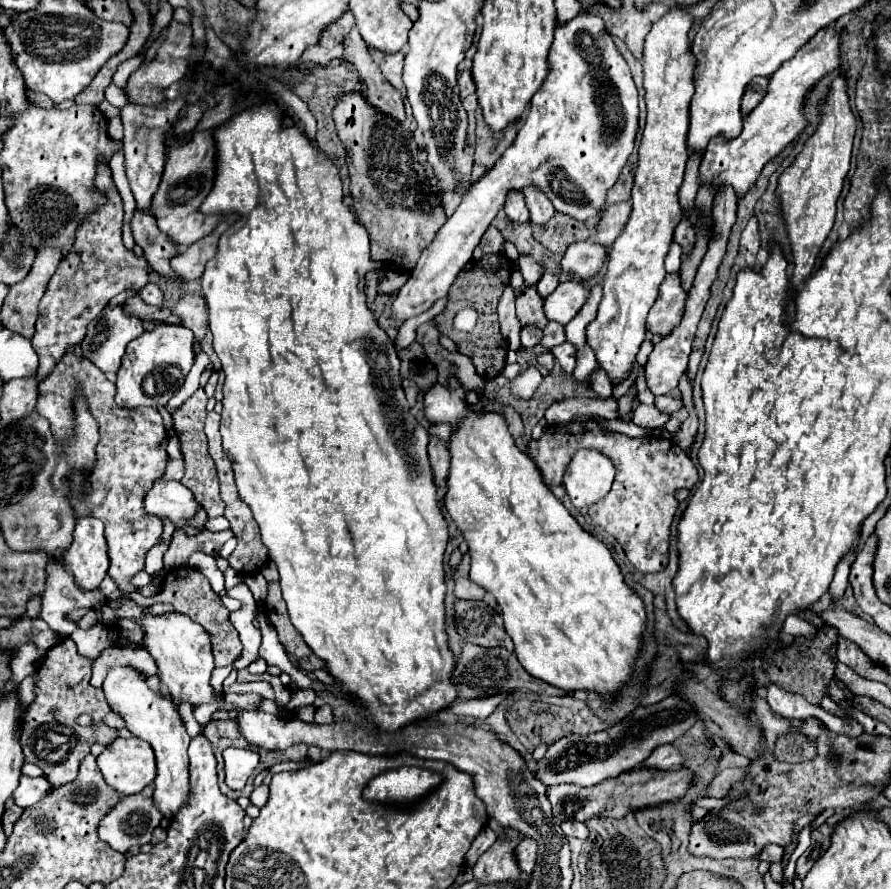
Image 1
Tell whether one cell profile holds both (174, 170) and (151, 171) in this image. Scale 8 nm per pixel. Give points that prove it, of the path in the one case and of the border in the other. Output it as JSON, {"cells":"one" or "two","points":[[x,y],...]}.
{"cells":"two","points":[[151,213],[151,203],[153,203],[154,194],[158,191],[158,186],[162,179],[167,149]]}

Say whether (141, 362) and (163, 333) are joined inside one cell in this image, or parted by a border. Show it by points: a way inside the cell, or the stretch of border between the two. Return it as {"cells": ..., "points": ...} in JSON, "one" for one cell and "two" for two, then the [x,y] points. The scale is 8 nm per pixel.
{"cells":"one","points":[[156,336]]}

